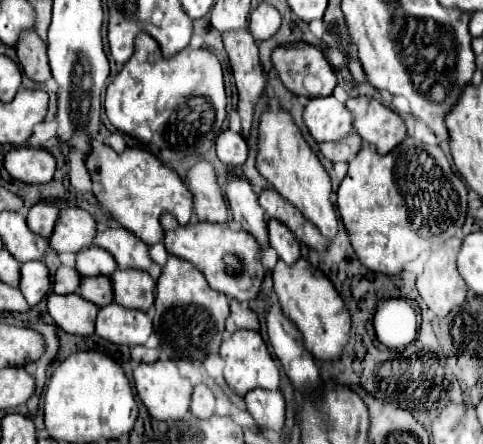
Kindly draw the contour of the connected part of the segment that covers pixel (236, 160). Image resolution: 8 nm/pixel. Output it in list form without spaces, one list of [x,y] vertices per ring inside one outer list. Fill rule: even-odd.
[[[226,129],[216,139],[216,153],[218,153],[218,159],[226,165],[232,165],[232,167],[244,165],[248,159],[246,139],[240,133]]]

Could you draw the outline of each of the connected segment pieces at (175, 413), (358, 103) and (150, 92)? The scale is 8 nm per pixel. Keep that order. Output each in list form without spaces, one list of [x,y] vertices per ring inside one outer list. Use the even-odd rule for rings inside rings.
[[[172,359],[156,361],[152,365],[140,363],[134,369],[134,385],[136,385],[140,401],[146,405],[148,413],[154,419],[160,419],[160,421],[172,421],[174,419],[174,421],[178,421],[178,419],[188,417],[192,383],[190,383],[190,379],[180,375],[180,371],[178,371],[178,367],[176,367],[176,363]]]
[[[350,97],[346,107],[352,113],[354,131],[362,137],[362,141],[374,145],[380,155],[386,155],[404,139],[404,121],[376,99]]]
[[[140,33],[134,55],[106,89],[104,109],[110,123],[122,133],[138,135],[140,141],[184,153],[186,157],[202,155],[202,145],[216,139],[226,119],[226,89],[220,61],[208,49],[192,47],[164,59],[158,43],[148,33]],[[140,127],[148,135],[142,137],[138,133]]]

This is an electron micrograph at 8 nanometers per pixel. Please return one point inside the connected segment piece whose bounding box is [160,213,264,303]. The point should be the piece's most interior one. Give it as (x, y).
(229, 257)

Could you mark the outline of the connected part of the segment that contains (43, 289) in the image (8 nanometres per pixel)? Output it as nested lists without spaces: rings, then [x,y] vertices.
[[[44,261],[22,263],[20,269],[20,291],[30,307],[38,305],[50,291],[50,275]]]

